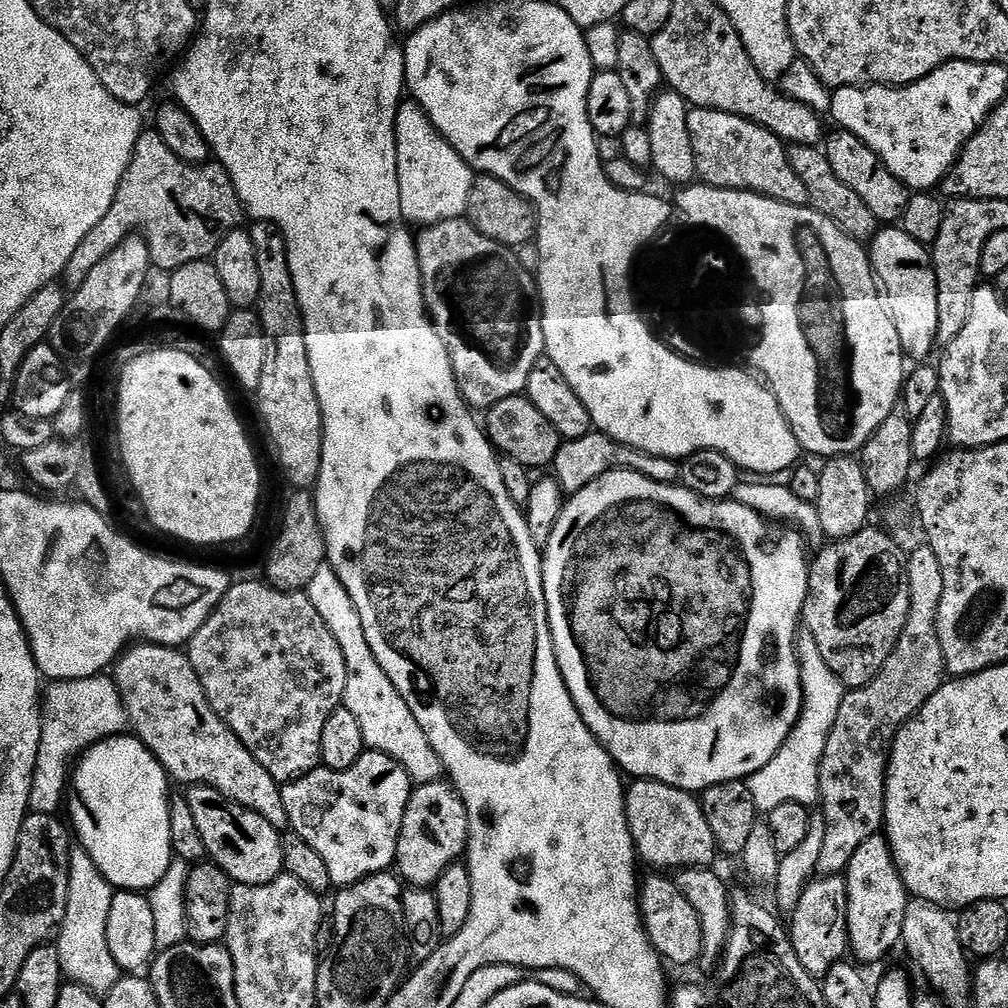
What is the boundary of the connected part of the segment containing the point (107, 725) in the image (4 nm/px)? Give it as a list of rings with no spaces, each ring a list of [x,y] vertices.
[[[111,675],[49,683],[42,696],[42,738],[38,742],[29,809],[42,814],[59,813],[66,804],[66,789],[70,784],[70,765],[73,761],[99,740],[127,733],[129,728],[128,711],[124,709],[124,700]]]

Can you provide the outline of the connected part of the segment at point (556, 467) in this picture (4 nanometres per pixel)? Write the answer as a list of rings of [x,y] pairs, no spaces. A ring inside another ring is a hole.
[[[595,430],[582,438],[563,441],[554,462],[550,465],[551,475],[559,482],[565,494],[580,492],[586,486],[590,486],[590,482],[602,478],[602,474],[621,470],[637,472],[659,484],[676,484],[680,478],[677,461],[670,460],[666,456],[651,456],[628,448],[625,444],[620,444],[614,438],[607,436],[606,433]]]

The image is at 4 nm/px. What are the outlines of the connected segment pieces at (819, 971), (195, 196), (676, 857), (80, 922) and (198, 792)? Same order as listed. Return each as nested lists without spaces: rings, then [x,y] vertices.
[[[843,875],[820,876],[804,889],[798,906],[790,913],[790,935],[794,954],[804,969],[817,978],[824,977],[834,965],[849,955],[848,881]]]
[[[155,130],[141,131],[126,174],[122,174],[122,182],[114,194],[114,202],[110,202],[110,210],[106,210],[106,218],[78,242],[78,250],[74,250],[64,267],[63,283],[72,290],[80,288],[82,282],[86,282],[86,274],[90,274],[110,250],[127,236],[139,232],[148,243],[153,265],[160,267],[164,274],[171,274],[175,268],[186,266],[186,262],[212,258],[220,240],[239,229],[240,219],[245,216],[234,182],[221,164],[182,162]]]
[[[636,778],[631,783],[624,793],[624,809],[637,857],[643,863],[645,860],[653,864],[656,870],[712,868],[718,849],[699,799],[691,792],[657,780]]]
[[[73,847],[70,853],[70,886],[66,918],[54,947],[60,955],[60,969],[71,983],[81,984],[97,994],[107,994],[119,982],[122,971],[110,952],[107,918],[114,889],[86,849]]]
[[[192,786],[186,795],[194,813],[194,823],[202,834],[202,842],[206,842],[211,863],[219,866],[235,883],[262,886],[285,875],[281,829],[270,826],[266,818],[254,814],[254,810],[246,810],[213,788]]]

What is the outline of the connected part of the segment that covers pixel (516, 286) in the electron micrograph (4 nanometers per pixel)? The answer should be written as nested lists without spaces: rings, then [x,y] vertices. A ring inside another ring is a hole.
[[[467,219],[459,220],[443,220],[437,224],[429,224],[423,229],[421,236],[415,237],[416,257],[420,263],[420,281],[422,282],[422,290],[424,291],[424,308],[428,311],[428,317],[432,319],[434,330],[438,334],[438,338],[442,338],[442,346],[446,346],[446,350],[450,354],[450,362],[454,370],[454,378],[460,387],[460,393],[464,395],[464,400],[473,409],[487,410],[492,408],[498,402],[502,402],[502,398],[510,398],[511,396],[519,396],[528,387],[528,379],[530,378],[530,370],[534,370],[534,366],[545,355],[544,335],[542,334],[542,324],[538,318],[534,318],[538,312],[538,300],[534,295],[534,280],[528,272],[515,260],[513,249],[504,248],[498,242],[494,242],[490,238],[486,238],[476,229],[473,224],[469,224]]]

